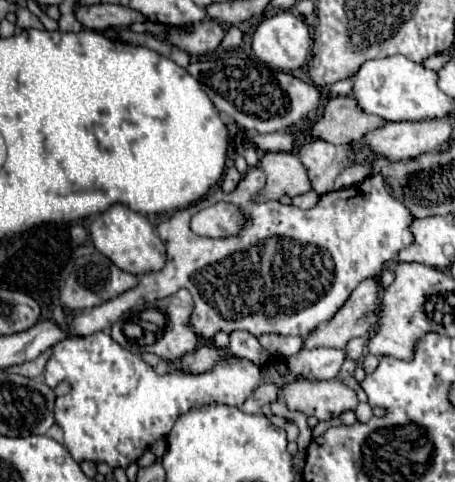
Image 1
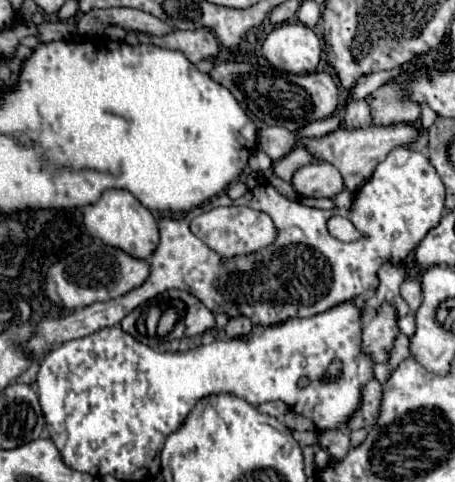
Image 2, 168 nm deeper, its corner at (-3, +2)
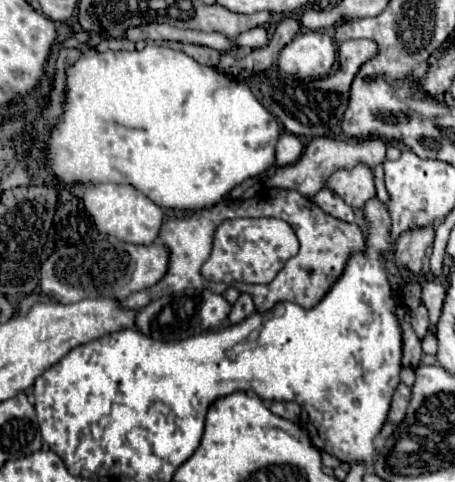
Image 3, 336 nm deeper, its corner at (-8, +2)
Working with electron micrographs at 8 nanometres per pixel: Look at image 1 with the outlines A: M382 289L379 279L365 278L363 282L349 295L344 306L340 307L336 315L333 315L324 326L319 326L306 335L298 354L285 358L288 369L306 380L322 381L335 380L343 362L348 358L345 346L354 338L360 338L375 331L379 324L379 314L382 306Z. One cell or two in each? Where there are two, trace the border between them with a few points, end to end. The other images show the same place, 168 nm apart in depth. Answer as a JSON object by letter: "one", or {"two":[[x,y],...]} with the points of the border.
{"A":{"two":[[344,348],[319,346],[303,349]]}}

